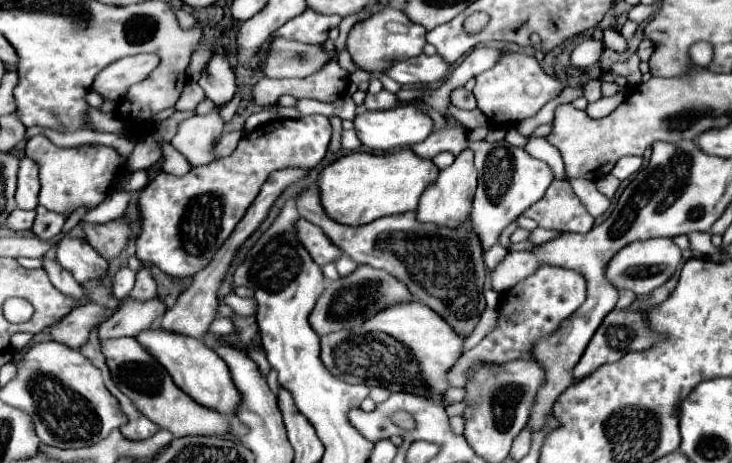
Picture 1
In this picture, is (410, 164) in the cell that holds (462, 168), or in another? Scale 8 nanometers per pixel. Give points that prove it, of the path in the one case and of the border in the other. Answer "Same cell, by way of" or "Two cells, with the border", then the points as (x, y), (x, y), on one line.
Two cells, with the border (416, 211), (419, 206), (421, 195), (426, 191), (426, 188), (429, 188), (438, 179), (439, 173), (441, 171)

